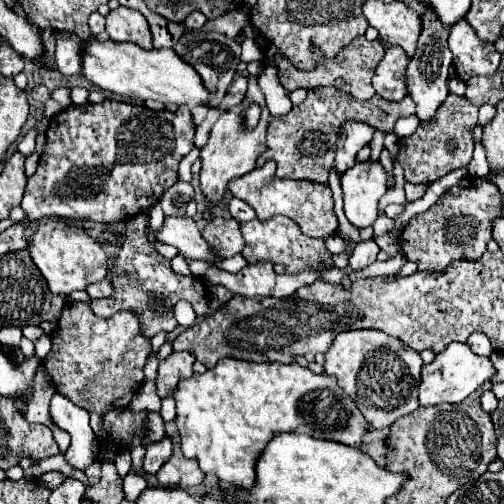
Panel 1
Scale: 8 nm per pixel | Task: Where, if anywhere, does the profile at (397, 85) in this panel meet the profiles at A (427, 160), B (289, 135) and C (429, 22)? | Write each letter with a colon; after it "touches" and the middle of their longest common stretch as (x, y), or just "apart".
A: apart
B: touches (390, 100)
C: touches (405, 76)

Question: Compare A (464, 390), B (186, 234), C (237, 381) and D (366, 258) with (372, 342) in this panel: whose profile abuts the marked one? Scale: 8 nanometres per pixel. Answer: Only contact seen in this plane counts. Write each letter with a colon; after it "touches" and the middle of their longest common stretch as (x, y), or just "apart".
A: touches (419, 385)
B: apart
C: touches (349, 396)
D: apart

